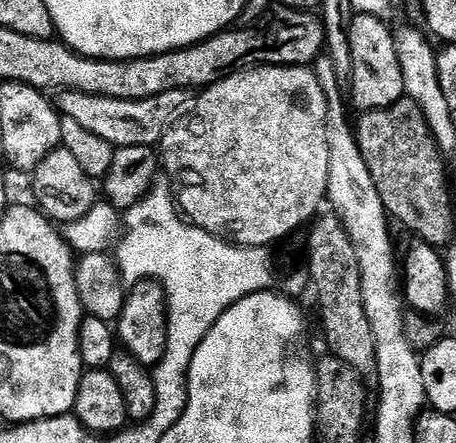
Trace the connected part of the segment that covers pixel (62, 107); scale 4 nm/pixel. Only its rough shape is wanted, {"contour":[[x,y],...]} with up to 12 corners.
{"contour":[[180,88],[146,100],[66,91],[62,117],[123,146],[160,145]]}

